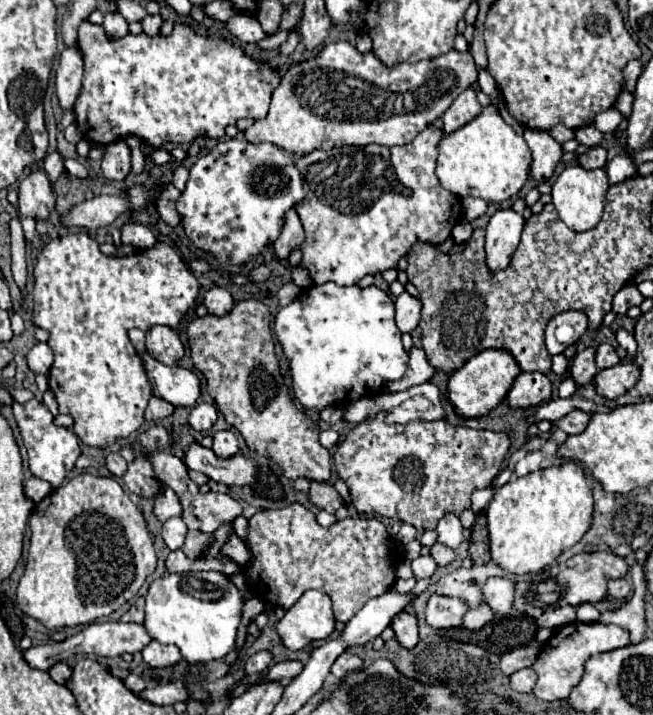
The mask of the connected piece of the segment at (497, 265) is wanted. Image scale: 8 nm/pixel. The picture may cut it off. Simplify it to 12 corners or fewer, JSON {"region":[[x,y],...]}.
{"region":[[498,210],[486,226],[490,270],[504,270],[520,242],[524,218]]}

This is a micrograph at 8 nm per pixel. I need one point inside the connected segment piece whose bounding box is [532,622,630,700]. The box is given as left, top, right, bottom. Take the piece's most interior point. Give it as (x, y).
(560, 665)

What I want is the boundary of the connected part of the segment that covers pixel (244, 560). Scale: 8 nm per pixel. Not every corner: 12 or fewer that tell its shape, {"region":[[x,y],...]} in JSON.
{"region":[[231,536],[230,553],[222,554],[246,566],[251,559],[246,544]]}

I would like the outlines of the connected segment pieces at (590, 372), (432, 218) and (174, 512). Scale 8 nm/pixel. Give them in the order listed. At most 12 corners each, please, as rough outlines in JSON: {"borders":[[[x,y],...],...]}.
{"borders":[[[584,348],[572,360],[570,374],[578,386],[596,376],[596,348]],[[442,130],[298,158],[300,266],[358,284],[436,246]],[[162,486],[154,496],[154,516],[160,522],[182,516],[180,498]]]}

